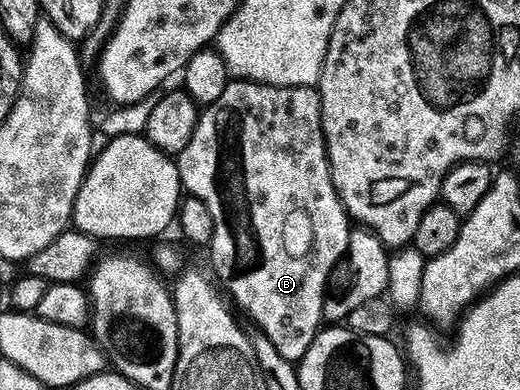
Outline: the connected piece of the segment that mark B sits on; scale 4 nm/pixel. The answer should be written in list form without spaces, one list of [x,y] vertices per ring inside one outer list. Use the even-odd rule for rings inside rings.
[[[230,80],[227,84],[226,102],[230,106],[238,106],[238,110],[246,110],[246,174],[250,174],[250,198],[253,198],[254,216],[258,226],[258,233],[262,235],[262,245],[266,250],[266,263],[262,270],[250,278],[242,278],[238,286],[234,286],[235,293],[232,297],[234,303],[258,325],[257,333],[263,338],[272,342],[272,348],[284,356],[286,362],[295,364],[302,361],[308,348],[318,338],[324,326],[322,313],[324,312],[327,286],[330,282],[330,275],[339,261],[346,257],[349,248],[349,238],[352,231],[352,219],[346,213],[341,199],[338,198],[337,190],[334,187],[330,175],[329,156],[326,152],[326,137],[322,131],[322,101],[317,89],[312,86],[265,86],[262,82],[248,82],[245,80]]]

